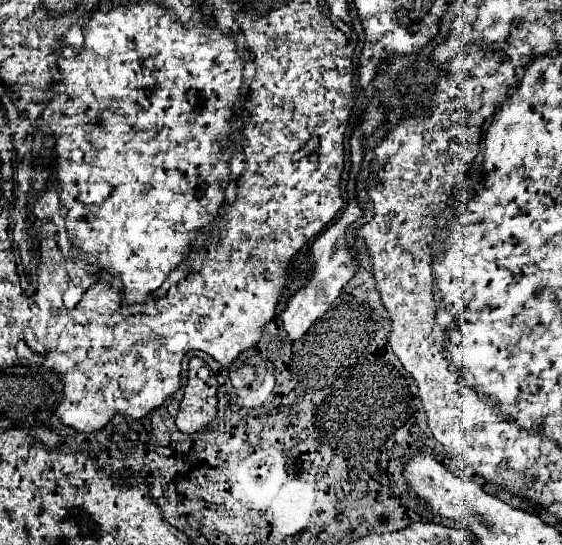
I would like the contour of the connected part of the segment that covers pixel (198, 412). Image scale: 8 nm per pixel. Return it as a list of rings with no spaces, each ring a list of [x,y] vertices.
[[[202,359],[190,361],[188,383],[184,389],[184,399],[180,403],[180,411],[176,415],[176,427],[182,433],[196,433],[204,425],[208,425],[218,413],[218,381],[210,377],[210,381],[200,381],[196,371],[204,367]]]

